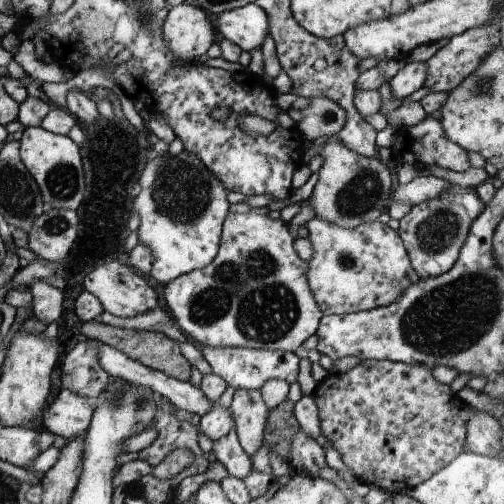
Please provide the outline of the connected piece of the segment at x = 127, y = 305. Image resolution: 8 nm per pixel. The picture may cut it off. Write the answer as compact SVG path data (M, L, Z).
M117 260L107 262L91 270L84 277L83 284L85 290L93 294L102 303L104 311L122 318L139 315L145 310L152 310L157 305L156 294L152 287L144 281L144 278Z

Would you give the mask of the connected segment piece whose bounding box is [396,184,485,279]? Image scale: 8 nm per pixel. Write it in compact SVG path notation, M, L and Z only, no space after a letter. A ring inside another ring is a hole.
M452 185L440 196L411 208L399 220L396 232L400 235L412 268L420 279L440 276L448 272L458 260L460 249L466 242L472 222L480 216L485 207L475 187Z

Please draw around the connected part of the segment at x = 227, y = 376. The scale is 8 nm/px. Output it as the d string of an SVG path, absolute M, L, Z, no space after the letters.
M210 345L198 346L203 357L213 368L213 372L221 376L228 385L234 388L260 389L266 379L277 378L289 383L302 376L299 372L300 359L293 352L265 351L264 349L218 347Z

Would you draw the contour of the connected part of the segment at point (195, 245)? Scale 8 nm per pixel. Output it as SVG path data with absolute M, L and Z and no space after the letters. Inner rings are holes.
M186 150L176 156L166 152L146 162L140 177L141 191L134 202L134 213L140 214L138 238L153 256L150 275L156 282L166 285L180 275L203 269L219 252L221 230L226 215L230 213L226 201L228 191L223 182L200 160L198 155Z

